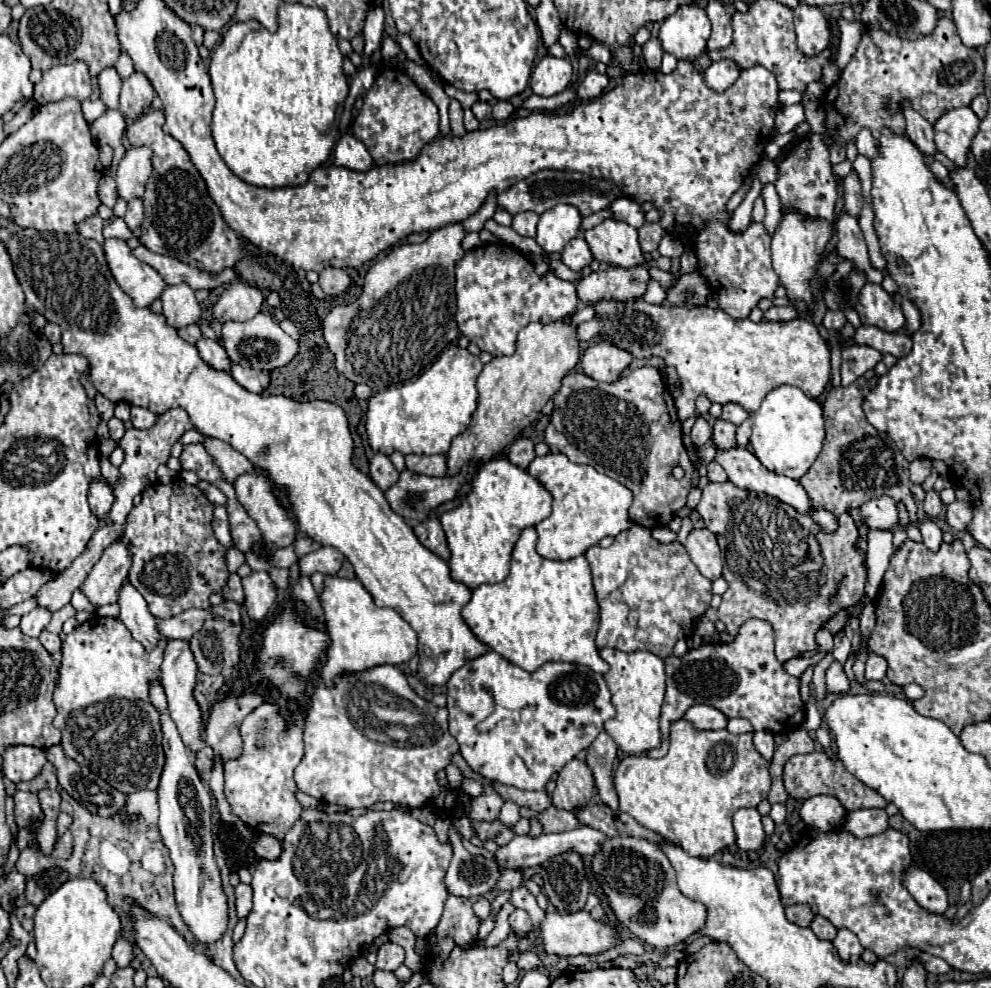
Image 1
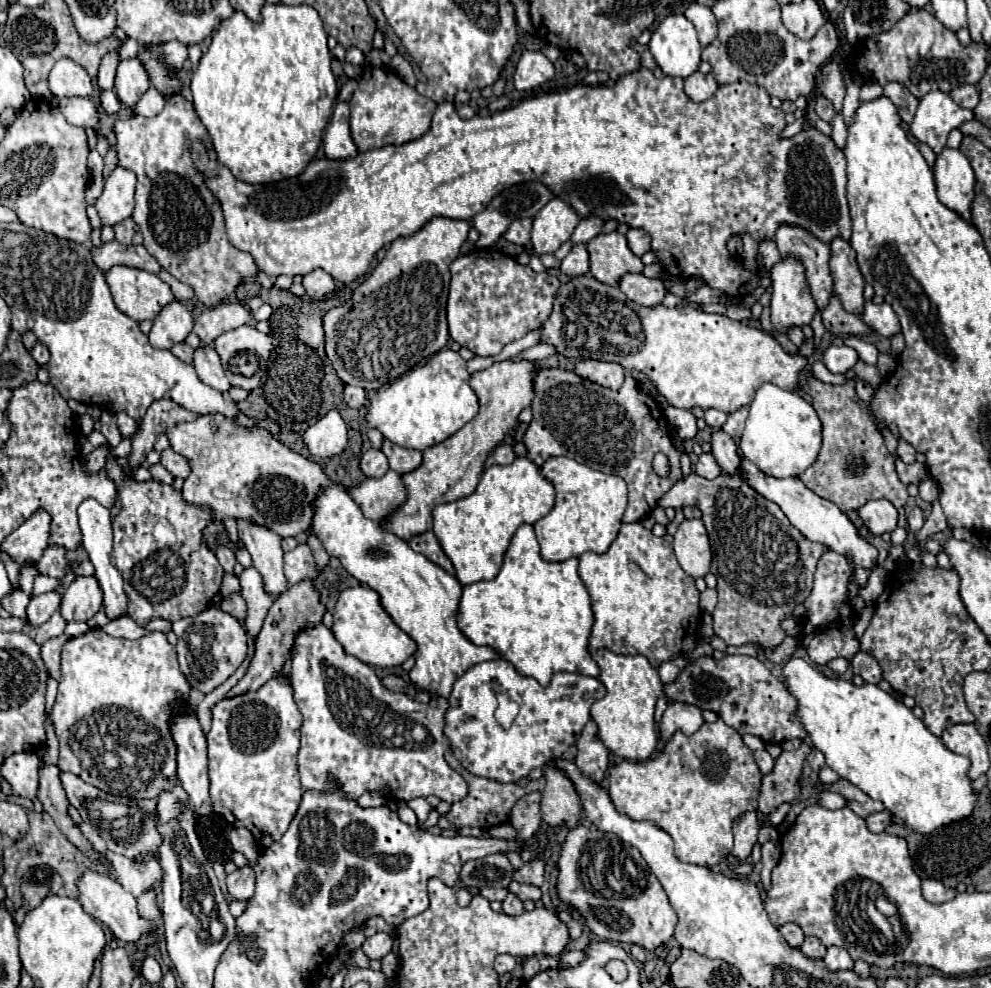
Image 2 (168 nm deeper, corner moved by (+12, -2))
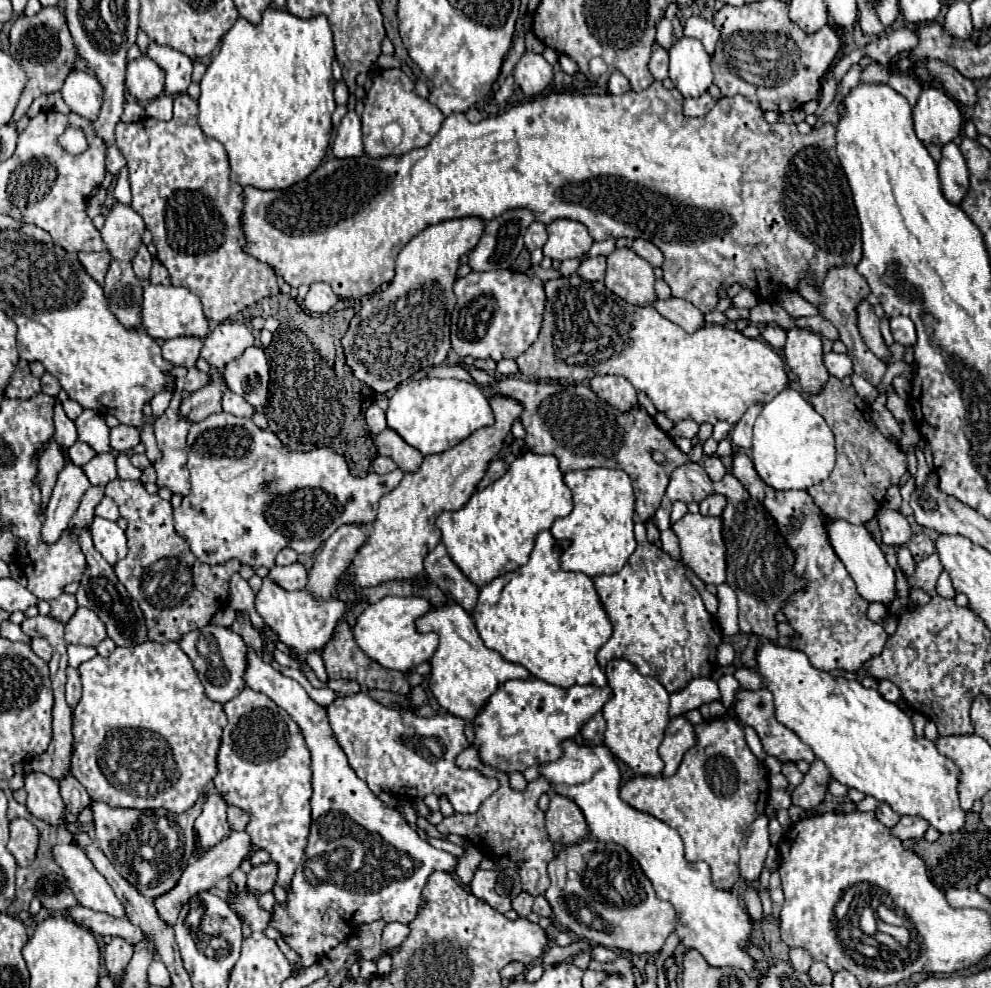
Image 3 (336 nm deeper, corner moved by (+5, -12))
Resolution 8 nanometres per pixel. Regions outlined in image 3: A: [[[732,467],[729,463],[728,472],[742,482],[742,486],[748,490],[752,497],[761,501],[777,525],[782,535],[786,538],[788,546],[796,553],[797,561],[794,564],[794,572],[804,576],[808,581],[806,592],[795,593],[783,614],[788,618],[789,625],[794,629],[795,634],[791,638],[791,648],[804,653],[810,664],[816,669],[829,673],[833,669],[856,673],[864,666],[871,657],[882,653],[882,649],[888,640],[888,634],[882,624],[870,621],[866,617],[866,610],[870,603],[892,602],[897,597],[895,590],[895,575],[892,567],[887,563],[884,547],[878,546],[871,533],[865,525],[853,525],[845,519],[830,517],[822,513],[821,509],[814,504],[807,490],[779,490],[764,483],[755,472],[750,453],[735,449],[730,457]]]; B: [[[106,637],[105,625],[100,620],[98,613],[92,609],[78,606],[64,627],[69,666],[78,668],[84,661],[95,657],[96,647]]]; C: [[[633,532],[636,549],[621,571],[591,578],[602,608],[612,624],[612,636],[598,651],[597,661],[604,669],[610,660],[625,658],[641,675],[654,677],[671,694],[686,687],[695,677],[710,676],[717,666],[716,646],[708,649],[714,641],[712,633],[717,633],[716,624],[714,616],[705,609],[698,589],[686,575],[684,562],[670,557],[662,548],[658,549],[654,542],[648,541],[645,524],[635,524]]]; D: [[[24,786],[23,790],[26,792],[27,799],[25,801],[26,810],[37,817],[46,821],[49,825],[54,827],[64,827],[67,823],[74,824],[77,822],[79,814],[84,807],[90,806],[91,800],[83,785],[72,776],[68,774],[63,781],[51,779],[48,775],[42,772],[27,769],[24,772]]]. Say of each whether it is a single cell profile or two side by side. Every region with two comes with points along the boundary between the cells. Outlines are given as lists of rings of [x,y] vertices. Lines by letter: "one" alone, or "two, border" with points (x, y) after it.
A: two, border (825, 515), (822, 527), (826, 540), (841, 560), (857, 592), (869, 603)
B: two, border (67, 644), (79, 643), (95, 647)
C: one
D: two, border (59, 782), (58, 790), (64, 804), (62, 817), (67, 822)

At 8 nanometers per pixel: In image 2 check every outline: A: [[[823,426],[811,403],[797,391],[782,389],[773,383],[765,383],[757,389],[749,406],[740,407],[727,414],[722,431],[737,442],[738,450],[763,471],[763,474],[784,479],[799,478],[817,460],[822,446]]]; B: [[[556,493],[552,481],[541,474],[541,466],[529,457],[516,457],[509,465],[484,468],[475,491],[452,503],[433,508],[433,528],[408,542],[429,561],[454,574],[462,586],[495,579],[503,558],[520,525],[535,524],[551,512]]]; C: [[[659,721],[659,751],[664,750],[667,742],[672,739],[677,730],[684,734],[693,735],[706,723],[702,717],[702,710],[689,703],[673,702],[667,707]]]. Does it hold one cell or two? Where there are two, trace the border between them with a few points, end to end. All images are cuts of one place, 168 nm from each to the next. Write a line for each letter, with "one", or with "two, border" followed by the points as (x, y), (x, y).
A: two, border (748, 406), (744, 429), (737, 443)
B: two, border (432, 530), (442, 551), (452, 564), (454, 573)
C: one

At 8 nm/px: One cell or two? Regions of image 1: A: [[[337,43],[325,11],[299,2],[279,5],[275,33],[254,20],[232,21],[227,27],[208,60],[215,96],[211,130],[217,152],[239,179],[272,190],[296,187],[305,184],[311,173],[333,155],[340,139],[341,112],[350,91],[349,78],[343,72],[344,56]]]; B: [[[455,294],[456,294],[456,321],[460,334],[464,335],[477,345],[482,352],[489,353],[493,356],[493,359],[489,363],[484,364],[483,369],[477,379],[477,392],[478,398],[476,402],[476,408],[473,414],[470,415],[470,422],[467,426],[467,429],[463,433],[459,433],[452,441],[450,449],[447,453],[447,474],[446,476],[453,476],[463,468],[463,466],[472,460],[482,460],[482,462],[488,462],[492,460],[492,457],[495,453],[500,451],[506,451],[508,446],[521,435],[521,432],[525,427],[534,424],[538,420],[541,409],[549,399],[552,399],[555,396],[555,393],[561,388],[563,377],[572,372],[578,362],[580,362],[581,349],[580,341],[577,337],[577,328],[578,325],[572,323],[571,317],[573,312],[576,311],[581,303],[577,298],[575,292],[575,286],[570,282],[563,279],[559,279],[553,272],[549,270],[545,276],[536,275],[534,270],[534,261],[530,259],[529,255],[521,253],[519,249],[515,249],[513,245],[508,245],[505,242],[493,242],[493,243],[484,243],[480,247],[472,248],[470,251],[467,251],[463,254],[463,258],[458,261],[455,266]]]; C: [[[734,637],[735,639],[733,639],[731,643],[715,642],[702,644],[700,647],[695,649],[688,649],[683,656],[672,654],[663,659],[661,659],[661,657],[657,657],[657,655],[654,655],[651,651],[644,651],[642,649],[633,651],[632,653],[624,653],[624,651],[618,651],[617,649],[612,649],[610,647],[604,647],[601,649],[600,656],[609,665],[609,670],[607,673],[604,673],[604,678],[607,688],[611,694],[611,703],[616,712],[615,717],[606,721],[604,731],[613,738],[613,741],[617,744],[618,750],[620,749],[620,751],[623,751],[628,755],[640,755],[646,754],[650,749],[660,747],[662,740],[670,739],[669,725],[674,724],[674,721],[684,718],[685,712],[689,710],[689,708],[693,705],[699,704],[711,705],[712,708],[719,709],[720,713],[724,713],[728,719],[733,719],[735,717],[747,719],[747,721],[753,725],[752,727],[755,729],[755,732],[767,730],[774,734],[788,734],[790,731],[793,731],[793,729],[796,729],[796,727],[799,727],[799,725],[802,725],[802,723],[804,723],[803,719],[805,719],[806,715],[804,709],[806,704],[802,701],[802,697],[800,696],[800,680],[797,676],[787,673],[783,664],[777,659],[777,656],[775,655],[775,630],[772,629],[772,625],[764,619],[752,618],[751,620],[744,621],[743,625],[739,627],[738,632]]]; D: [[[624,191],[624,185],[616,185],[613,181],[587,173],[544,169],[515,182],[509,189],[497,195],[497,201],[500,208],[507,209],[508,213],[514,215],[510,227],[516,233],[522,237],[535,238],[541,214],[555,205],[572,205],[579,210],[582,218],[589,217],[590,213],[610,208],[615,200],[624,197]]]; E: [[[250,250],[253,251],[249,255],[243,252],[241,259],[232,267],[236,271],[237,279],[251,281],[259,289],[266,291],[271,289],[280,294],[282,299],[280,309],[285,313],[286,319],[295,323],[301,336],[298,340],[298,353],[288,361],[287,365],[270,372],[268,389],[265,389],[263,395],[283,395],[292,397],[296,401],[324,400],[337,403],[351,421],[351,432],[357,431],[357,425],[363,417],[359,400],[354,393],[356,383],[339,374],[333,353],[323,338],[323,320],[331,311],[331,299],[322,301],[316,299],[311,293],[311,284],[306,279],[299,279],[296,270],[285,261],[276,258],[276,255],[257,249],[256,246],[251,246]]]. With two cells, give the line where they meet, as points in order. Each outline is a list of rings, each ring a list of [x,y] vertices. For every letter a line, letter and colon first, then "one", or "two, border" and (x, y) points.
A: one
B: two, border (571, 314), (550, 322), (527, 323), (516, 336), (514, 350), (508, 355), (493, 357)
C: two, border (663, 659), (665, 692), (659, 713), (659, 733), (662, 739)
D: two, border (540, 215), (534, 211), (523, 210), (514, 216)
E: one

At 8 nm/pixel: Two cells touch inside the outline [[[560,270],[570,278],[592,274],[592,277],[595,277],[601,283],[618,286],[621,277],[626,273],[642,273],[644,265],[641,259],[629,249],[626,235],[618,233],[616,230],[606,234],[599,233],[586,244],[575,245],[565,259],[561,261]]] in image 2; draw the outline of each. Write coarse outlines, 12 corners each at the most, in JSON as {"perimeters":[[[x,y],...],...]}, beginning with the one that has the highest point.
{"perimeters":[[[599,233],[586,243],[590,274],[618,286],[642,273],[626,235]],[[586,244],[575,245],[561,261],[570,278],[590,274]]]}

